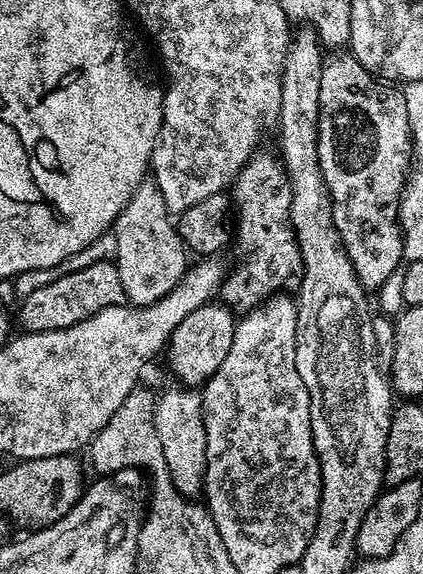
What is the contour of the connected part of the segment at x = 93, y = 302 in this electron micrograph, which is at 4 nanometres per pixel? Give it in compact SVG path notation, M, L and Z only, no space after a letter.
M113 261L93 262L90 266L77 267L72 272L36 288L36 292L21 299L22 307L16 314L16 322L28 334L63 330L72 324L80 324L104 308L121 306L126 302L126 293L120 284L120 272Z

